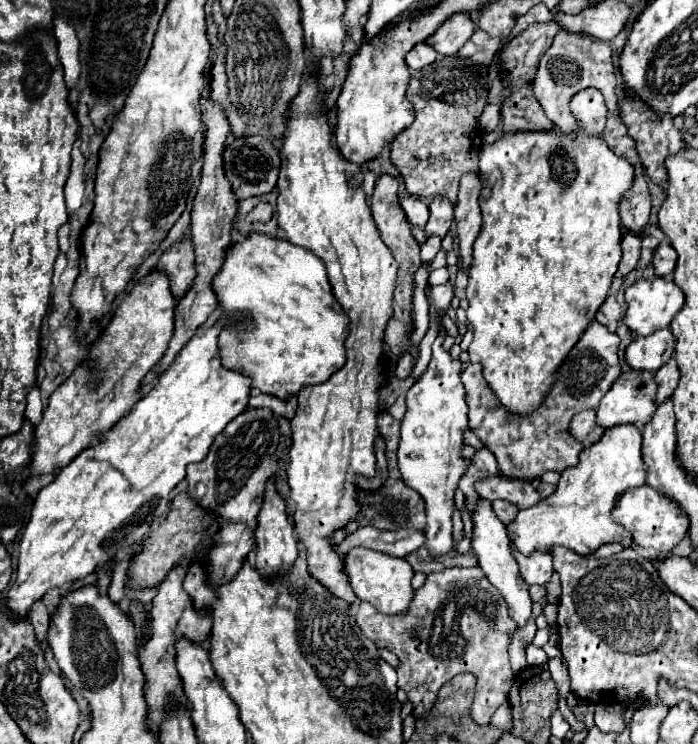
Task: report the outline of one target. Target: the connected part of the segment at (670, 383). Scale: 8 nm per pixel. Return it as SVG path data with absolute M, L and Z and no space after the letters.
M670 360L668 364L664 364L656 374L656 384L658 384L658 394L656 394L656 404L662 404L662 400L668 400L678 384L678 366L674 360Z

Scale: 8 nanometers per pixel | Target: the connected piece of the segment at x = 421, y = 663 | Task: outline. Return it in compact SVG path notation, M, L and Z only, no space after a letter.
M446 568L428 574L424 586L414 592L408 612L398 616L380 614L372 604L360 602L356 622L378 648L388 648L400 658L398 688L408 694L416 718L430 714L440 686L462 672L472 672L478 680L470 708L476 724L486 726L492 712L506 702L506 692L514 682L508 646L518 628L510 620L502 594L490 584L482 568Z

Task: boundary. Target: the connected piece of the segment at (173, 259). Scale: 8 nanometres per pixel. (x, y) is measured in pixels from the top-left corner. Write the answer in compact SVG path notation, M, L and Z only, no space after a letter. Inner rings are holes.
M182 238L174 242L158 260L156 268L164 272L170 280L170 290L176 298L184 296L190 288L196 272L194 272L194 250L192 240Z

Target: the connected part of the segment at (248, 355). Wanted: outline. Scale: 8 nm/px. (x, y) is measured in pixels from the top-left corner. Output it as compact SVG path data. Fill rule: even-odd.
M250 232L242 242L234 242L226 250L220 272L212 280L212 290L218 298L220 322L224 328L218 336L220 356L226 368L248 374L252 386L264 394L286 398L298 394L306 384L320 384L344 364L344 340L348 334L348 316L332 296L324 262L308 248L292 244L268 234ZM242 312L248 320L236 320L234 314Z

